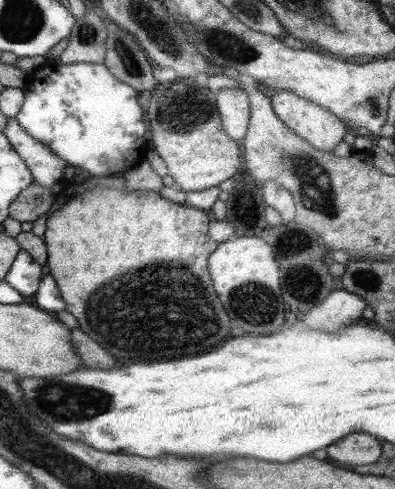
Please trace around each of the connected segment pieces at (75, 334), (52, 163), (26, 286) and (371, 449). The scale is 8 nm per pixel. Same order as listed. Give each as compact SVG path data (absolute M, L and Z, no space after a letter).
M79 326L71 329L71 347L83 362L83 366L89 368L99 368L99 370L107 370L109 366L117 366L117 362L113 360L113 356L105 354L95 341L90 340L85 333L83 333Z
M15 118L5 120L5 126L3 134L26 162L32 172L33 183L50 189L57 181L65 182L62 176L66 164L62 160L38 140L25 134L25 131L17 125Z
M20 250L3 279L23 296L29 296L29 294L36 292L39 281L45 273L46 271L33 262L24 250Z
M349 434L325 448L331 460L343 464L373 464L379 458L379 442L367 434Z

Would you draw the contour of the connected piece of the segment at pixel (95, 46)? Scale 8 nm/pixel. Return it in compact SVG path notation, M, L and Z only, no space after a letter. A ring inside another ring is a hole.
M86 8L84 14L74 18L65 49L56 58L61 64L86 62L99 64L105 56L106 30L99 10Z

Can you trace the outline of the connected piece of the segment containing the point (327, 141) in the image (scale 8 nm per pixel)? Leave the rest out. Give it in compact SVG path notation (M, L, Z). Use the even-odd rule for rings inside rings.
M287 90L269 99L279 121L317 150L332 152L348 130L335 114Z

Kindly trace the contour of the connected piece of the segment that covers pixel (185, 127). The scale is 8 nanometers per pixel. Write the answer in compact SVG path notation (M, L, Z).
M191 78L157 84L150 91L145 116L149 120L154 151L161 157L168 175L183 192L205 190L231 178L239 166L237 141L223 131L215 93L207 87L189 86Z

